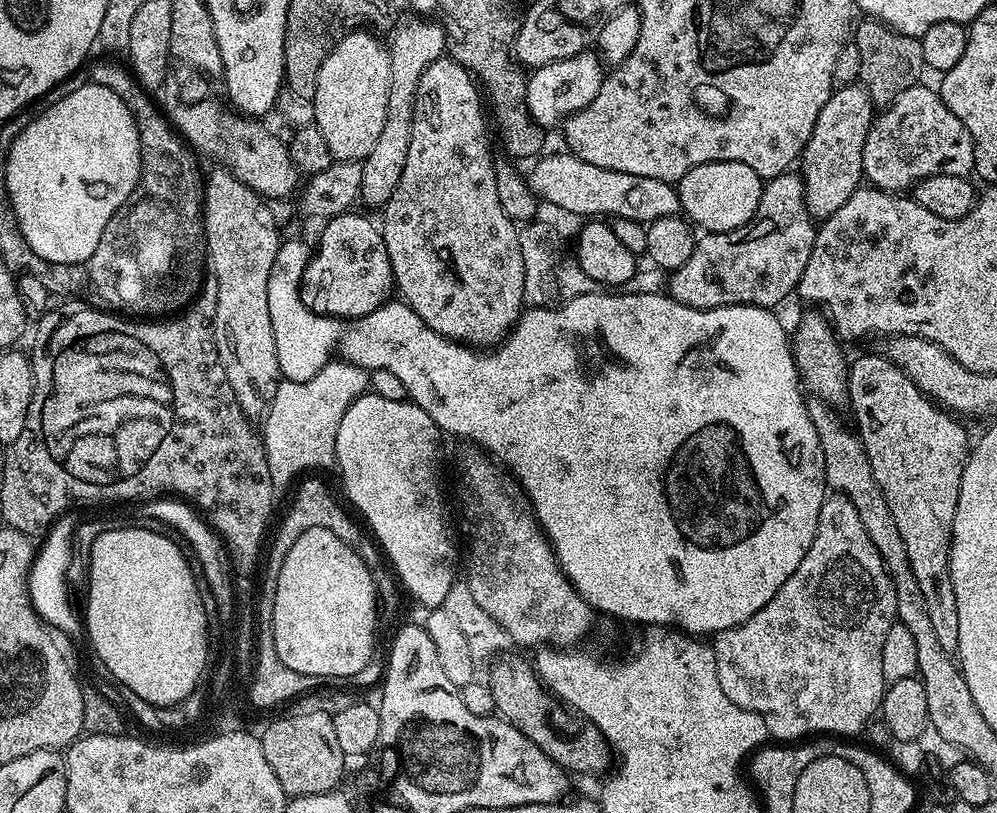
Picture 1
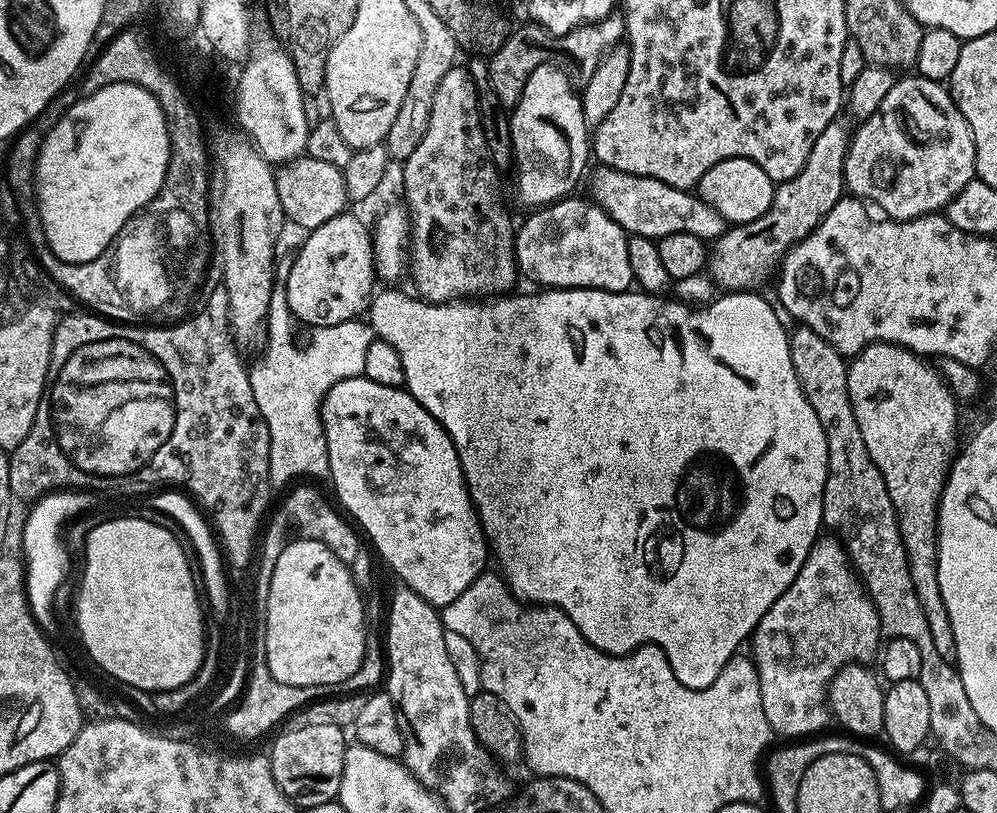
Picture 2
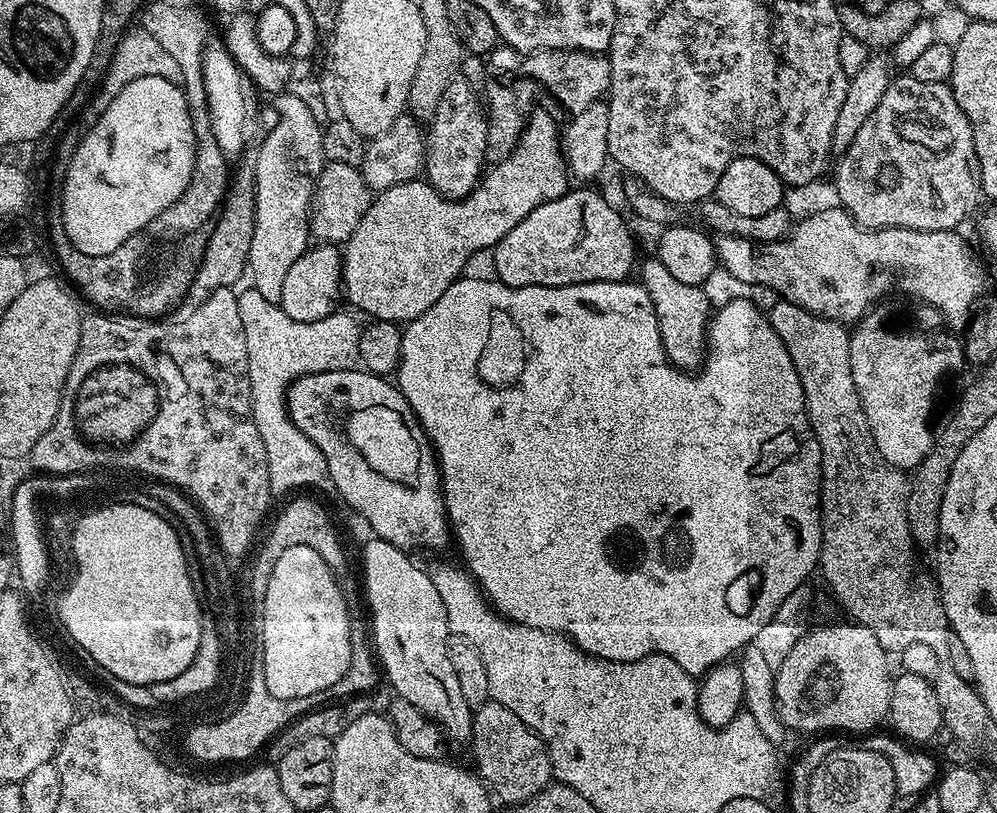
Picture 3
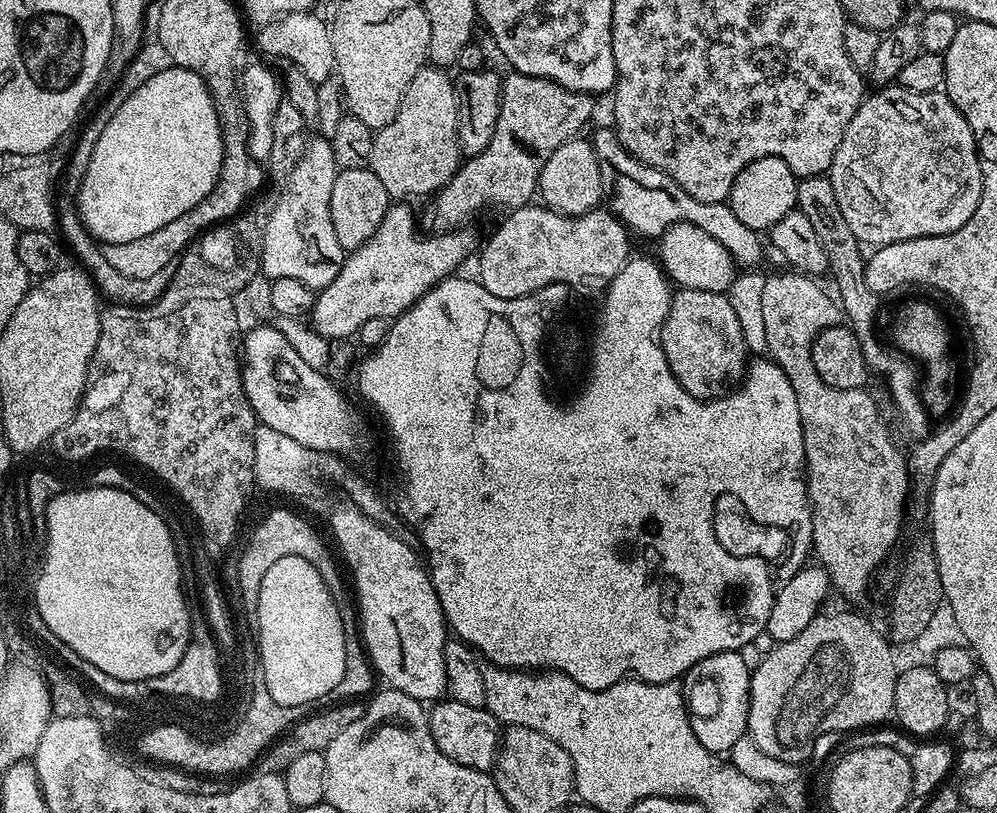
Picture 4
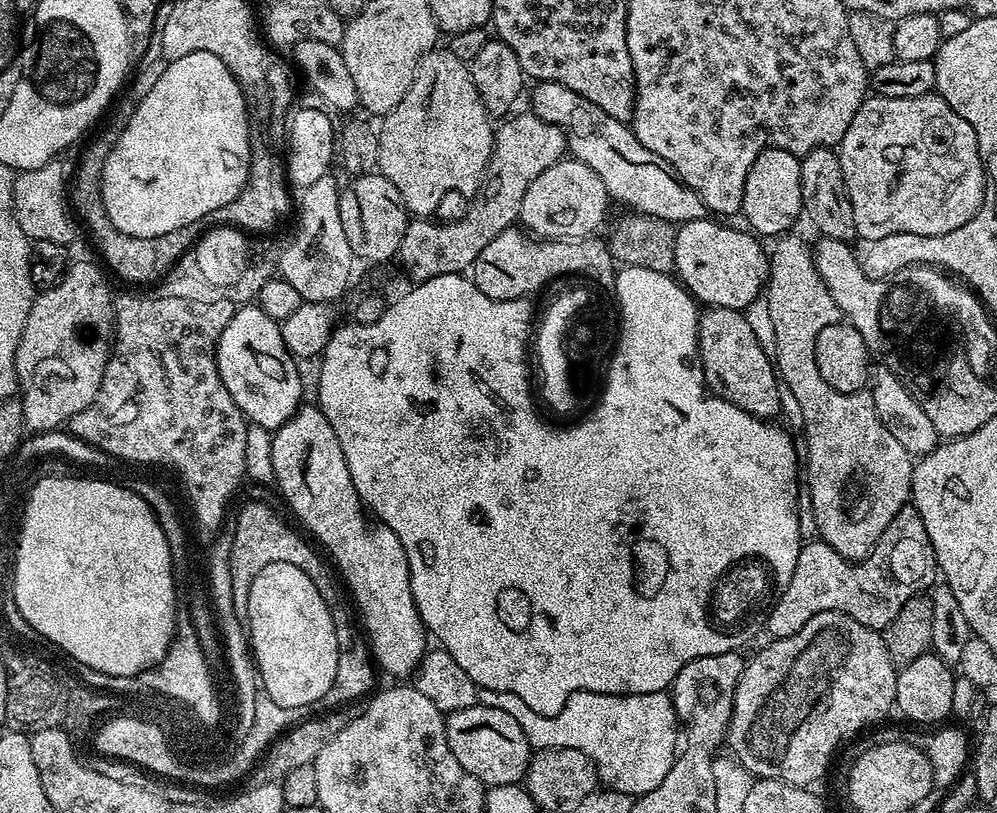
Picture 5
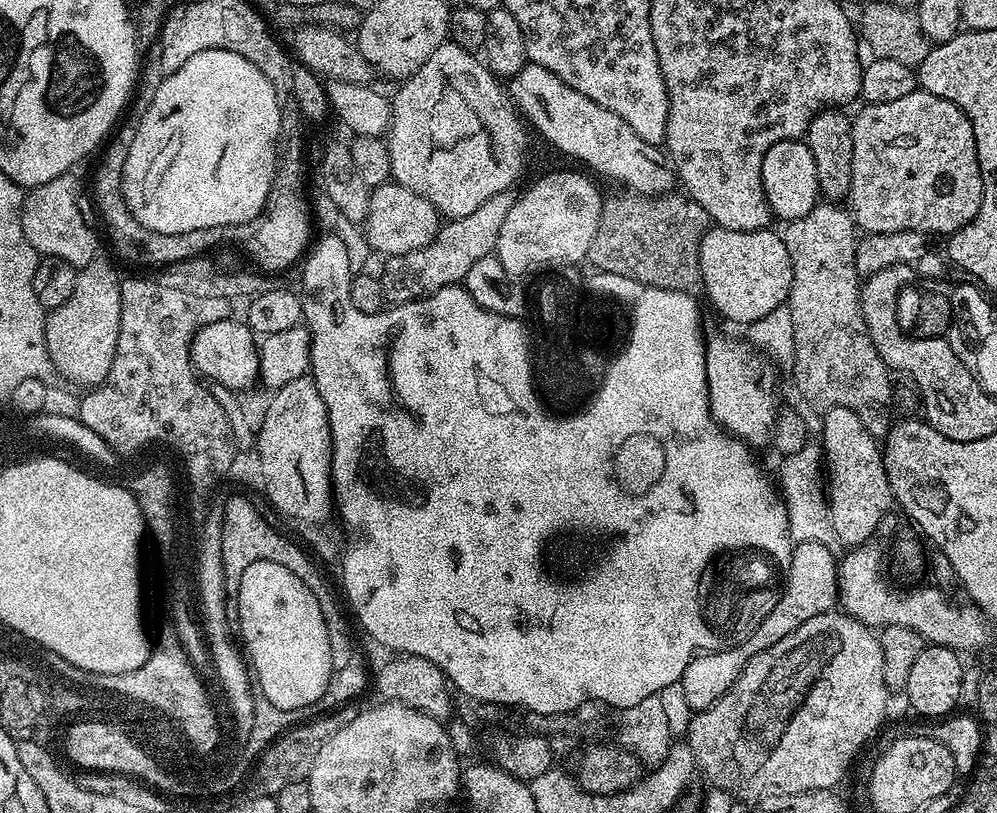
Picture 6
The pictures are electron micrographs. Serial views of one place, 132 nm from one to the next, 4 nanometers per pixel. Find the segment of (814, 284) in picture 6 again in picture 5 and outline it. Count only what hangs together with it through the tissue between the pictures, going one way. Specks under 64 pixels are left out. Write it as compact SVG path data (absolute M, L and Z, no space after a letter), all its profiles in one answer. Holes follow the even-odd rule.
M784 234L770 248L768 258L768 283L766 299L774 322L776 352L774 367L783 387L796 399L800 407L800 416L804 419L804 448L808 451L808 500L812 503L812 520L816 523L815 535L824 540L841 558L849 562L865 560L874 550L882 530L890 526L894 514L909 503L912 495L912 470L914 460L895 440L894 434L882 426L878 410L874 410L874 398L871 391L839 393L823 381L815 365L815 338L823 327L841 322L842 317L826 282L818 274L813 262L812 248L800 236ZM857 476L864 483L864 497L853 508L844 505L844 487Z

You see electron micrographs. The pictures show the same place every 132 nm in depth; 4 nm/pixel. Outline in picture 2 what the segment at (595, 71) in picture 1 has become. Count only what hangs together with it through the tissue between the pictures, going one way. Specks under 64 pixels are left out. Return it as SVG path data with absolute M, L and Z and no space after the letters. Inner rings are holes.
M552 62L540 64L526 78L526 86L511 109L516 196L524 204L547 206L571 197L590 161L590 126L584 121L580 98L571 82L563 67Z

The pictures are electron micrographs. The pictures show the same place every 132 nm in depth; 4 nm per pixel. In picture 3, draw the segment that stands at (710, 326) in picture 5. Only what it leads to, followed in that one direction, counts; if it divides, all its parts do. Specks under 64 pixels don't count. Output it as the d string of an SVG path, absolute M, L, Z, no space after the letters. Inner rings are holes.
M658 258L646 261L641 268L639 265L638 276L652 299L660 327L660 341L664 343L669 361L681 370L695 369L692 367L701 363L706 352L706 329L710 324L710 303L706 294L700 286L678 282L678 278L669 274Z

